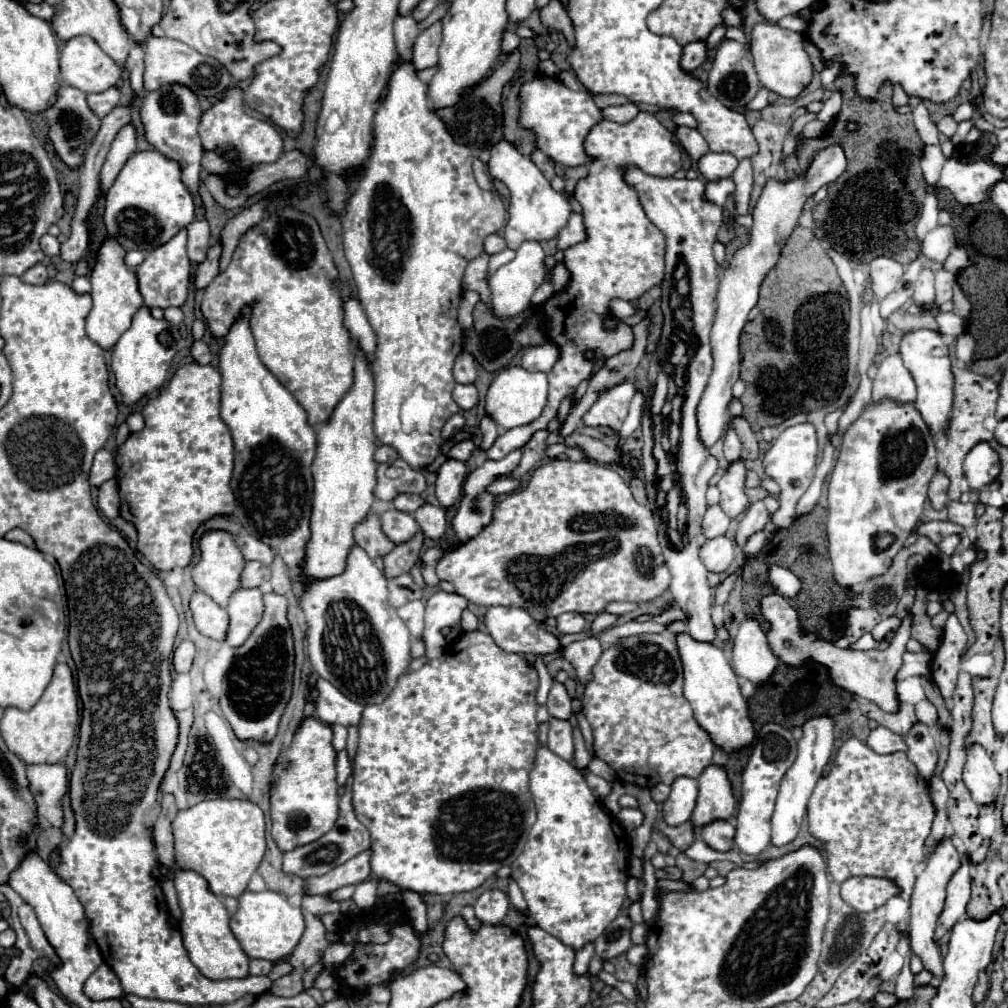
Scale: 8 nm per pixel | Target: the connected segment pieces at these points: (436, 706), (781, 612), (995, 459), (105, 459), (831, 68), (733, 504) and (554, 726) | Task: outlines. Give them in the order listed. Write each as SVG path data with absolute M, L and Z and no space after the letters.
M462 631L444 651L442 657L430 659L422 669L410 671L398 677L394 691L382 701L366 705L362 711L362 719L358 723L360 743L354 755L354 785L352 785L352 807L356 811L358 821L370 831L372 837L372 857L370 869L372 875L384 879L400 889L416 891L416 893L462 893L480 887L486 879L490 879L500 867L512 865L516 857L522 853L528 833L536 821L534 801L528 789L528 773L534 767L538 741L538 721L536 721L536 689L538 689L538 673L534 665L526 661L522 655L506 653L500 649L494 639L484 631Z
M770 593L762 599L762 615L772 625L768 641L772 641L772 651L778 655L780 661L784 661L786 665L802 665L808 659L820 661L824 667L830 669L830 677L838 687L854 693L856 697L864 697L876 703L882 711L888 713L898 711L896 673L902 667L902 653L906 651L906 641L910 639L910 615L900 623L894 639L886 649L870 649L870 651L854 651L854 649L846 651L828 641L816 641L816 637L804 637L804 633L800 633L798 613L778 593Z
M978 443L964 459L964 475L972 491L996 481L1000 473L1000 457L988 443Z
M100 449L94 457L94 465L90 469L90 485L100 487L104 481L116 477L116 463L114 463L114 453L108 449Z
M832 63L832 65L828 65L828 67L822 69L820 79L822 79L824 89L832 89L834 91L834 79L840 75L840 71L842 71L842 65L840 63Z
M742 459L734 461L728 465L724 477L718 481L718 489L720 489L720 507L722 511L730 517L736 519L738 515L744 513L744 509L748 507L748 497L746 497L746 465Z
M548 719L548 749L566 761L574 759L574 745L572 745L572 725L566 719Z

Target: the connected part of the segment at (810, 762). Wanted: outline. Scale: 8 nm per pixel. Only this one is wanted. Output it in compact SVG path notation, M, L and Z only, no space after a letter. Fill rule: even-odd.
M814 717L812 721L806 721L802 725L802 731L804 731L804 737L798 741L798 757L790 767L790 771L786 773L776 799L776 811L772 817L772 845L776 847L788 845L790 841L796 839L802 819L806 815L806 803L814 791L816 781L822 777L834 747L834 723L830 717Z

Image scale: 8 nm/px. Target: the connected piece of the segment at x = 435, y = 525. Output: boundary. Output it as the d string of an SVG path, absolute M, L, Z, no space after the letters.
M422 505L420 509L416 509L412 513L412 517L416 519L416 523L420 525L420 529L424 531L426 537L430 539L442 539L444 531L446 531L446 511L438 505Z

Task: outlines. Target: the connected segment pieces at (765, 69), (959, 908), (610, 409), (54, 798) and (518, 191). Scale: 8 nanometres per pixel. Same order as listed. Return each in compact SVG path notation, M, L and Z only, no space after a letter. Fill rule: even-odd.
M758 23L754 25L750 35L750 55L756 65L756 73L762 87L778 93L780 97L796 99L812 81L814 69L804 49L804 37L800 33L782 29L774 23Z
M964 857L960 869L952 875L948 883L948 893L946 893L946 905L942 909L942 915L938 919L938 931L946 933L950 931L958 921L966 917L966 905L970 899L970 859Z
M622 383L610 391L604 391L594 407L590 407L590 411L584 415L584 423L588 427L610 427L614 431L620 431L634 393L636 387L632 383Z
M64 763L28 765L26 777L36 801L38 815L46 817L54 827L62 827L62 797L68 791L68 769Z
M498 141L492 147L488 171L492 177L498 177L510 191L508 223L504 227L504 239L510 249L518 249L524 241L550 241L558 237L572 215L572 207L562 193L550 187L550 181L540 173L530 157L520 155L512 143Z

